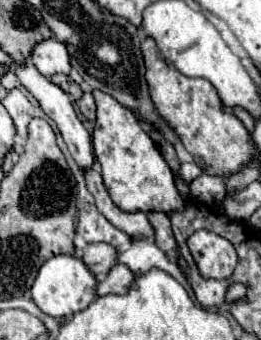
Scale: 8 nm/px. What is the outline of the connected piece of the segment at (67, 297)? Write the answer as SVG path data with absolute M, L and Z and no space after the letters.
M55 255L39 269L39 275L31 287L31 297L43 313L51 317L71 317L97 299L97 279L87 269L83 259L75 255Z

